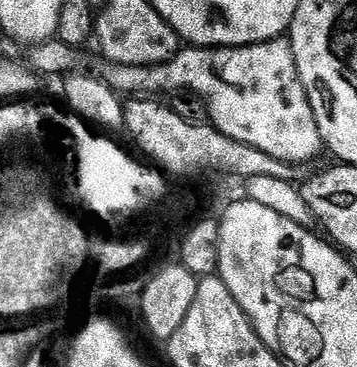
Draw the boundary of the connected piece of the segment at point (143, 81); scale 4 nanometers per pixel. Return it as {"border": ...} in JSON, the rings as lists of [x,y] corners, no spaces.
{"border":[[[286,37],[272,38],[269,42],[252,42],[249,46],[191,46],[180,49],[179,53],[174,54],[162,66],[111,70],[111,89],[116,92],[147,92],[143,90],[155,90],[159,85],[200,94],[207,101],[207,110],[211,113],[210,125],[234,142],[257,148],[278,162],[301,166],[324,149],[312,105],[309,104],[308,94],[301,84],[300,73],[297,72],[296,57],[293,56],[290,41]]]}

